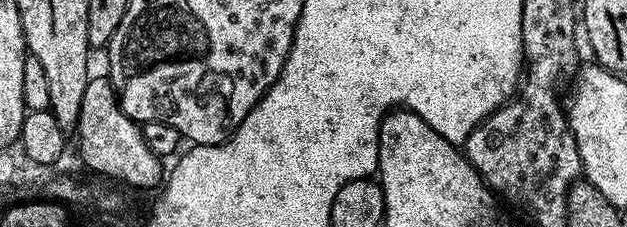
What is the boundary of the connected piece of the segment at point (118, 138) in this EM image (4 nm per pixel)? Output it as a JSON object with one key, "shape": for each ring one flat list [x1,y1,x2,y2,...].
{"shape":[[107,77,89,78,82,97,82,113,78,113,74,138,80,142,80,159,89,172,106,175,117,184,128,187,156,187,162,183,161,156,150,153,141,124,136,123,120,107,112,80]]}

